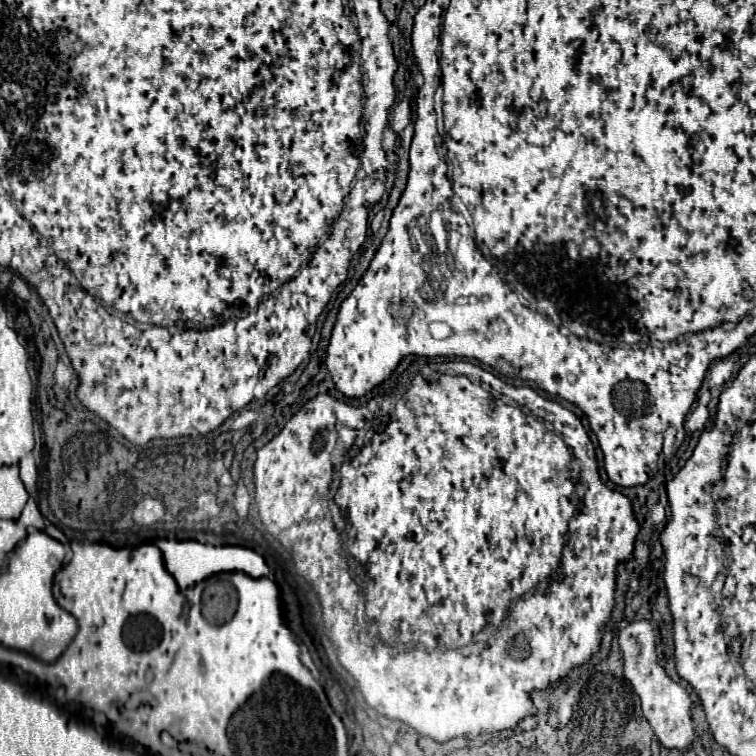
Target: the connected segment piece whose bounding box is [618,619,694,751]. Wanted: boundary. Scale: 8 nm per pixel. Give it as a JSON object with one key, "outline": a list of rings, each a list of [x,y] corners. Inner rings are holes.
{"outline":[[[634,621],[628,627],[624,627],[618,635],[618,643],[624,657],[624,677],[632,683],[634,691],[638,693],[642,701],[644,717],[648,719],[650,727],[654,729],[660,743],[668,749],[688,749],[694,741],[694,729],[692,729],[692,717],[690,717],[690,705],[692,700],[689,693],[668,675],[664,676],[664,669],[659,666],[656,654],[656,639],[652,625],[648,621]],[[663,682],[663,686],[656,686]]]}

